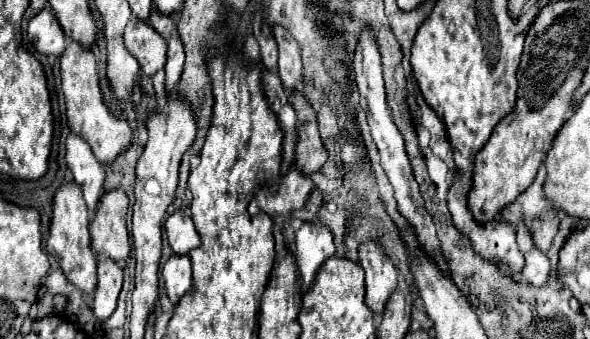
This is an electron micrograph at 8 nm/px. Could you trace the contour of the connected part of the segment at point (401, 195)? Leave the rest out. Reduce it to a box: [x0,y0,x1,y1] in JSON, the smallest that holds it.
[352,26,444,268]

